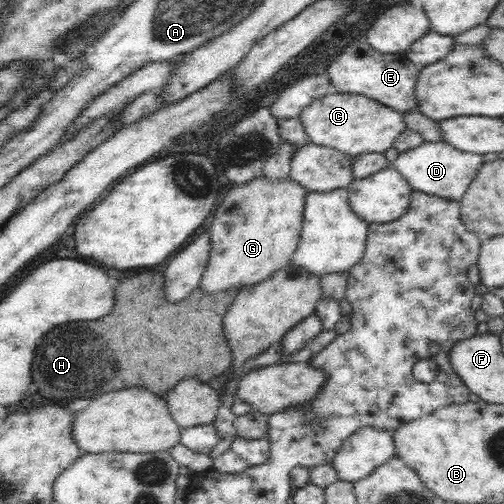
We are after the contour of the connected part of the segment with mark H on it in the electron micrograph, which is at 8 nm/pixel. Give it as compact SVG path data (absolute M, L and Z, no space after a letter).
M142 272L136 276L130 276L126 280L116 280L116 304L112 312L96 322L66 322L64 326L58 326L44 334L42 342L36 348L30 374L34 384L38 386L40 396L44 398L96 398L102 392L112 392L128 386L144 386L148 390L154 390L154 394L162 394L174 384L178 384L182 378L196 378L201 382L222 374L231 366L231 350L223 335L222 318L228 306L234 301L242 288L230 288L214 296L204 294L202 290L194 290L188 298L182 302L168 304L164 300L164 288L162 288L162 274L150 274Z

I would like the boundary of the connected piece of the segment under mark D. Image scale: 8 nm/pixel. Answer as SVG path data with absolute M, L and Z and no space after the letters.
M425 141L417 148L400 153L392 167L398 170L412 190L459 202L482 164L484 160L480 154L462 152L443 142Z

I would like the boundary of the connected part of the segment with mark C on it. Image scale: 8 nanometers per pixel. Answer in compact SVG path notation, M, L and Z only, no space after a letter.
M334 93L318 98L299 114L311 144L326 146L350 156L384 153L406 130L403 114L361 94Z

